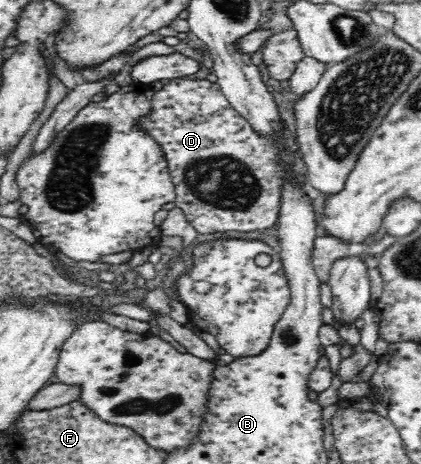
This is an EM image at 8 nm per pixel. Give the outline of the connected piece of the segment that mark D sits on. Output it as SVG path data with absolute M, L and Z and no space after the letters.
M184 77L170 79L167 85L163 85L161 90L155 92L153 97L153 117L149 117L144 129L148 129L148 133L151 133L161 144L161 148L163 148L163 154L165 154L168 163L168 170L176 187L176 197L173 201L175 202L175 207L183 210L186 221L192 227L195 227L195 230L199 233L207 234L215 233L215 231L217 233L223 233L223 231L245 231L247 233L247 231L263 231L263 229L273 228L281 219L280 211L283 208L283 193L287 191L287 187L301 188L307 186L307 166L303 160L301 150L296 147L297 141L293 137L293 131L289 131L287 123L279 117L277 128L270 134L260 133L247 118L243 118L236 109L233 109L217 82L212 83L206 79L193 80Z

